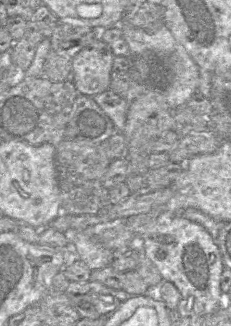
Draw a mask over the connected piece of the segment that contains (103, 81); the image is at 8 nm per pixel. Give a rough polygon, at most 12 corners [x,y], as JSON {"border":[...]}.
{"border":[[99,37],[72,58],[79,94],[109,90],[114,60]]}

